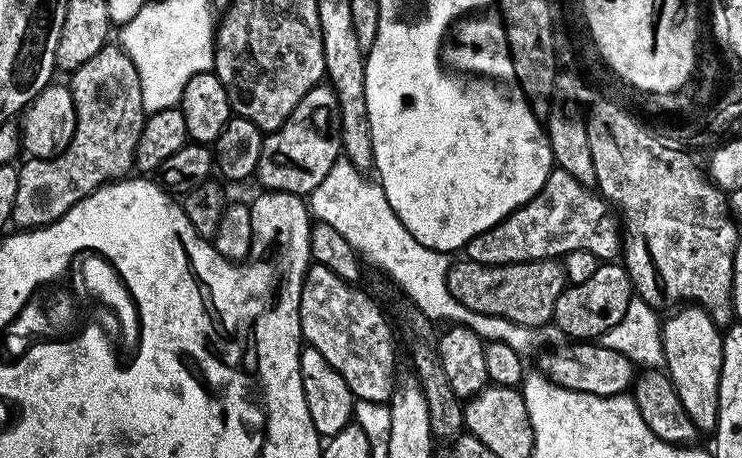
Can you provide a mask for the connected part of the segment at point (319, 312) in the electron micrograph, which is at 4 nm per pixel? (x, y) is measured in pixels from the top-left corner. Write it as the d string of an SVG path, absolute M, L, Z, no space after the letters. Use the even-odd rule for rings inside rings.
M313 263L304 276L304 285L300 295L300 335L307 347L318 350L342 378L346 378L346 386L350 386L356 400L388 404L391 401L396 380L396 344L392 341L392 330L384 312L356 284L348 284L334 270L326 270L326 266Z

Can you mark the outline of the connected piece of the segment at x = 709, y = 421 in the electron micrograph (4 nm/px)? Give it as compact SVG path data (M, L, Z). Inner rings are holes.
M680 306L668 314L668 317L663 317L660 325L667 374L672 379L674 390L678 390L678 399L681 400L686 414L690 414L690 422L694 422L697 433L715 433L724 336L704 308Z

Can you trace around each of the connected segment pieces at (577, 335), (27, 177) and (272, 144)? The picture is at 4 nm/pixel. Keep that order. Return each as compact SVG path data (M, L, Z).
M600 262L597 263L594 274L586 278L586 282L568 284L564 292L558 294L558 302L554 302L552 320L564 332L565 337L576 342L596 342L612 326L621 322L626 306L630 305L633 297L632 279L623 263Z
M109 42L102 50L98 50L98 54L94 54L94 58L90 58L90 62L78 66L78 70L71 73L70 87L76 111L74 138L70 138L70 146L66 146L62 154L51 156L48 160L28 158L25 159L25 164L19 165L18 194L14 194L11 218L11 223L16 224L17 229L41 228L52 224L58 218L62 218L62 214L66 214L70 206L74 206L91 192L97 192L106 183L125 179L131 173L128 171L133 171L138 138L142 134L142 126L146 119L142 106L144 80L140 70L137 64L130 62L123 48Z
M321 82L309 90L306 98L302 98L302 102L294 106L290 118L286 118L284 125L265 135L255 174L255 179L260 180L259 187L270 192L289 192L301 198L307 197L322 182L326 174L330 173L335 160L342 156L339 111L340 103L336 91L327 83Z

